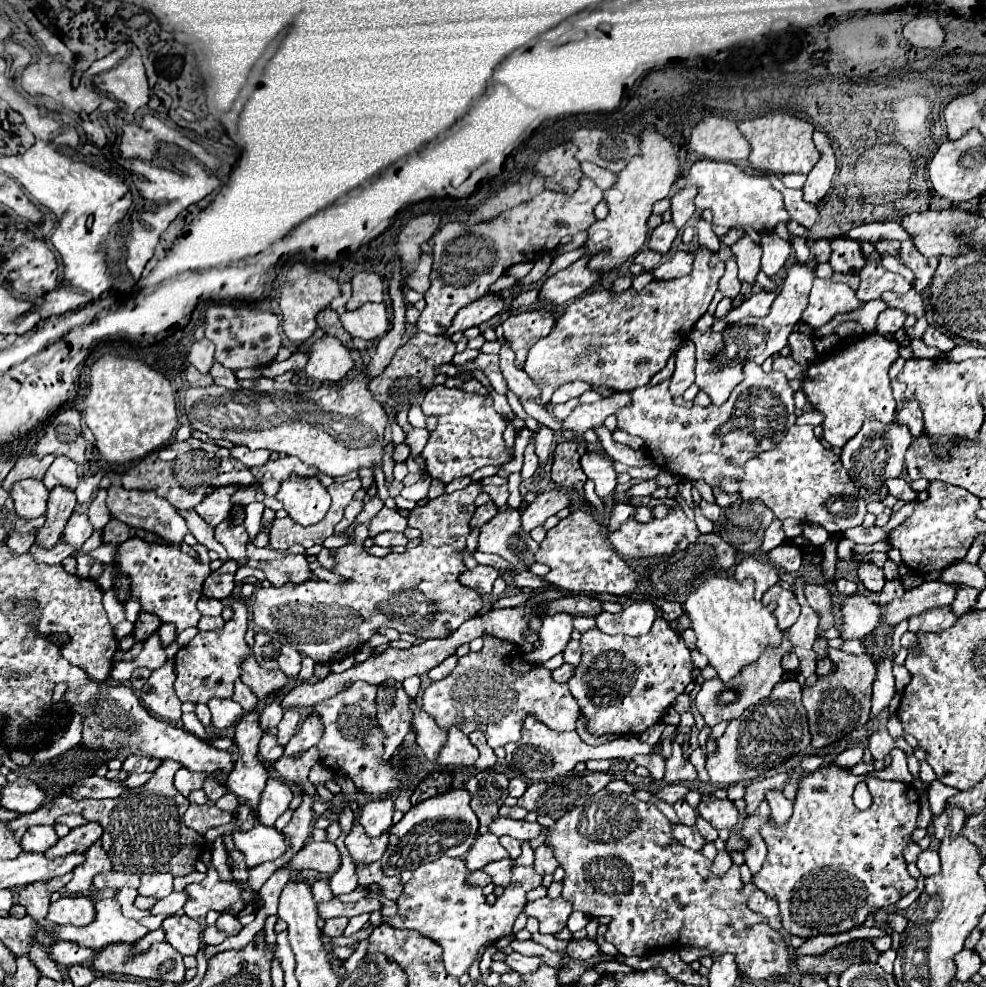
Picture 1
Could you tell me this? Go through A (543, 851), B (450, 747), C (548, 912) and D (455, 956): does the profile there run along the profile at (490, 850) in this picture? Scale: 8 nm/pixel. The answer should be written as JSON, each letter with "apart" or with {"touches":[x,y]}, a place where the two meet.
{"A":"apart","B":"apart","C":"apart","D":{"touches":[466,866]}}

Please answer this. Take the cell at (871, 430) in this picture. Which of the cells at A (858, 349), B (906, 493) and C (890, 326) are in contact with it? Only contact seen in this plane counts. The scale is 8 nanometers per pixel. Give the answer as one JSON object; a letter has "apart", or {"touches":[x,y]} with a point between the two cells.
{"A":{"touches":[862,424]},"B":{"touches":[885,485]},"C":"apart"}

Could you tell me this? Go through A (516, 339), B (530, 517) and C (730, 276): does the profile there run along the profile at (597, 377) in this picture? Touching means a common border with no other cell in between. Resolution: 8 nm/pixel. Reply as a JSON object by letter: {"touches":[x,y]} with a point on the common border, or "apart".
{"A":{"touches":[538,340]},"B":"apart","C":{"touches":[721,275]}}

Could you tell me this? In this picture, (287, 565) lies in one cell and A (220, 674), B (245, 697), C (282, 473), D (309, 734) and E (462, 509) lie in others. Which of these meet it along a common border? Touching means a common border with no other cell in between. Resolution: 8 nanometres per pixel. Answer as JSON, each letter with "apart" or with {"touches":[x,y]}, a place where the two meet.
{"A":"apart","B":"apart","C":"apart","D":"apart","E":{"touches":[292,583]}}

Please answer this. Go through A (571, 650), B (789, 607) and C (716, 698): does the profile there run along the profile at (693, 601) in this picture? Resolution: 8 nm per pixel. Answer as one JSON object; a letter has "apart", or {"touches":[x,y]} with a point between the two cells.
{"A":"apart","B":{"touches":[776,620]},"C":{"touches":[753,661]}}

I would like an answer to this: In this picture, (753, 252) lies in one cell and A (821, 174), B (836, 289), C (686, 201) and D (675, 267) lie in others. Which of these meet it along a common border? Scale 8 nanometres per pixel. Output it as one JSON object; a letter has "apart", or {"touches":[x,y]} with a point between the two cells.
{"A":"apart","B":"apart","C":"apart","D":"apart"}

